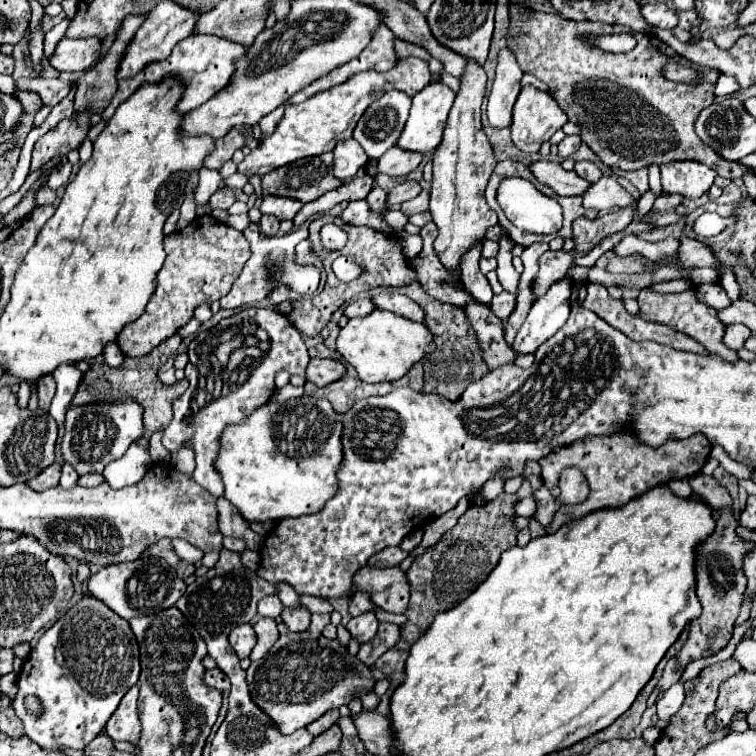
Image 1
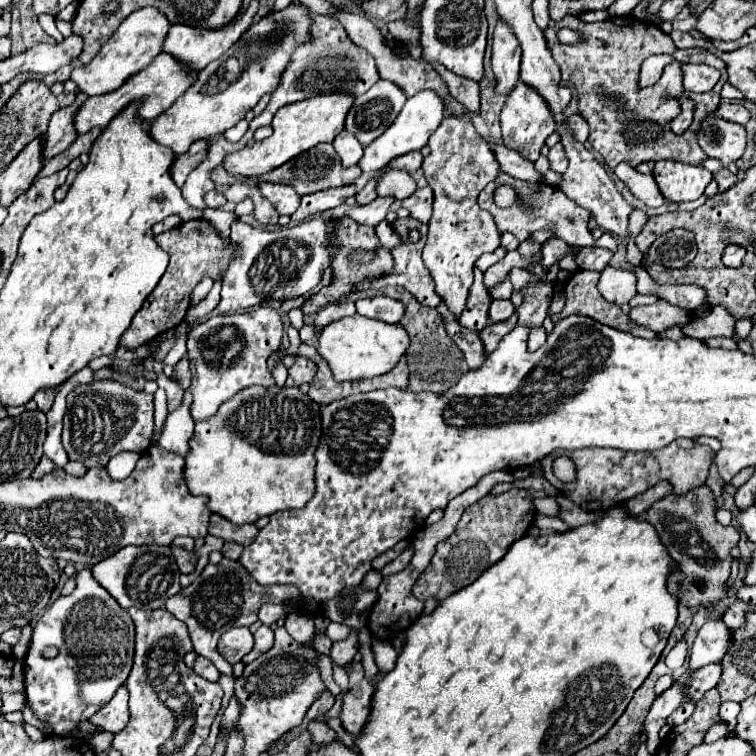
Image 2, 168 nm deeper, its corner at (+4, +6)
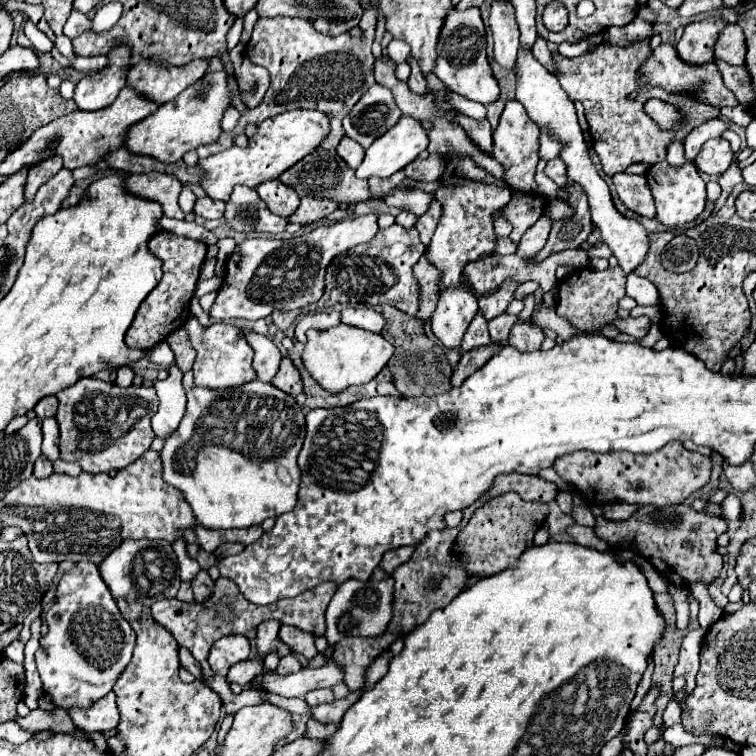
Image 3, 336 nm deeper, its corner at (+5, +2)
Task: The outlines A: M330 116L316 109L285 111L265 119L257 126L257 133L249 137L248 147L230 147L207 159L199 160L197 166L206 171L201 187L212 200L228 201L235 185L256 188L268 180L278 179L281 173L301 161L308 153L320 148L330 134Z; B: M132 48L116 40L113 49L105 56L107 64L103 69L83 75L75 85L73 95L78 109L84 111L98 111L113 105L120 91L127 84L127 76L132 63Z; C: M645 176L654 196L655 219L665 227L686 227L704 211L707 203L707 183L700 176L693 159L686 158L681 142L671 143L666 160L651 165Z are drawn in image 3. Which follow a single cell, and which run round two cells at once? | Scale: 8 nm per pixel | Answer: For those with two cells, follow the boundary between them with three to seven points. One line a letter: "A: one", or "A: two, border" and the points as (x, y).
A: one
B: one
C: two, border (665, 161), (667, 160), (677, 166), (687, 163), (694, 165)

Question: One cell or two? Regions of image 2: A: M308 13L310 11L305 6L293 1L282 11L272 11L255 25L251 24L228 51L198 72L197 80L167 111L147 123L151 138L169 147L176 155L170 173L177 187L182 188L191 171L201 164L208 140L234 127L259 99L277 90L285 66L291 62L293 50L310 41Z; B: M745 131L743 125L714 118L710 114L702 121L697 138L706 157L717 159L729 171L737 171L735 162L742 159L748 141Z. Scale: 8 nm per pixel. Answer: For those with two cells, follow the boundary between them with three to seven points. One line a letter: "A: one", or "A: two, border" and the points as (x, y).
A: two, border (207, 140), (195, 140), (184, 152), (176, 156)
B: one

